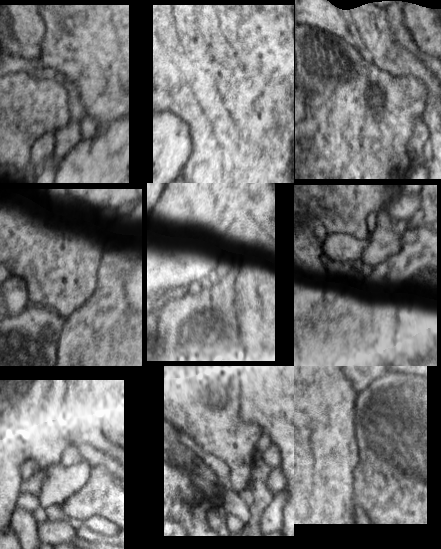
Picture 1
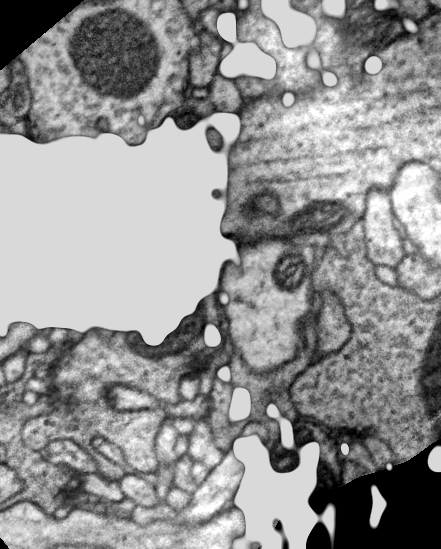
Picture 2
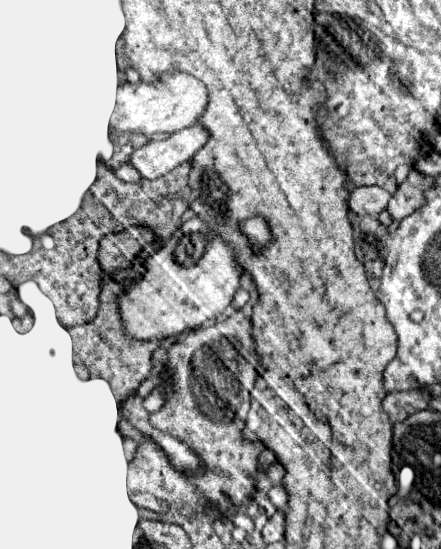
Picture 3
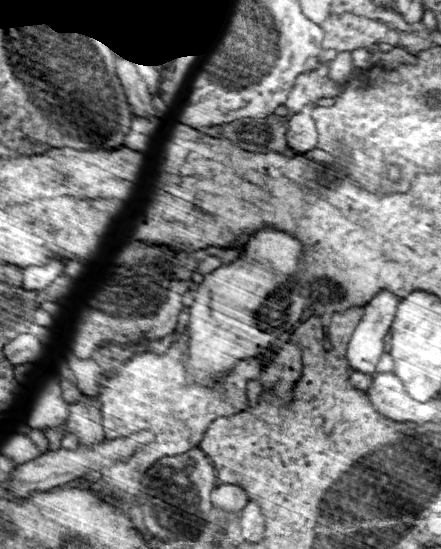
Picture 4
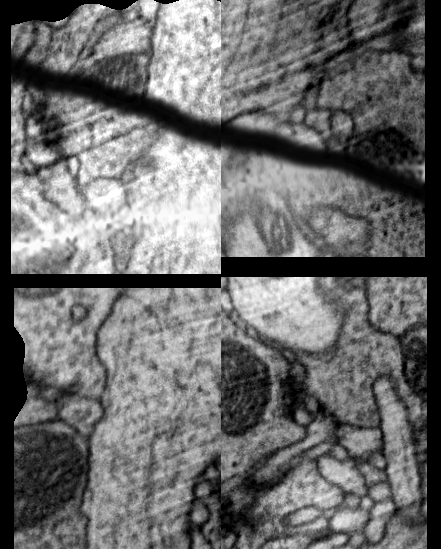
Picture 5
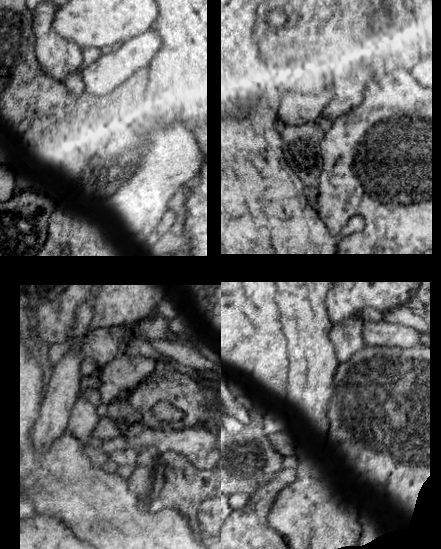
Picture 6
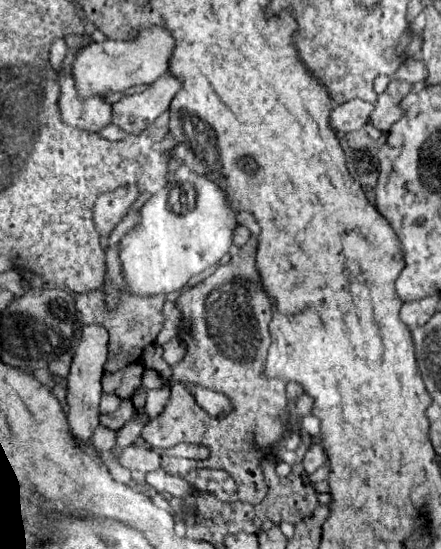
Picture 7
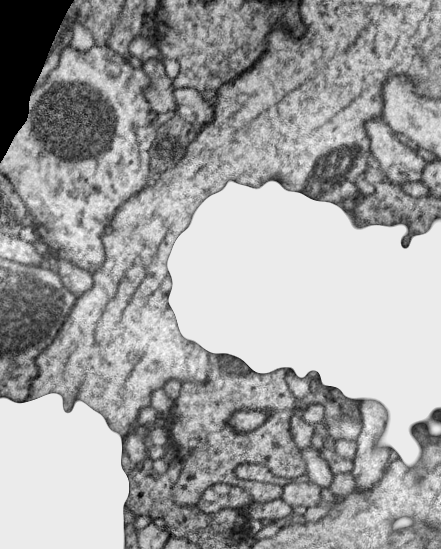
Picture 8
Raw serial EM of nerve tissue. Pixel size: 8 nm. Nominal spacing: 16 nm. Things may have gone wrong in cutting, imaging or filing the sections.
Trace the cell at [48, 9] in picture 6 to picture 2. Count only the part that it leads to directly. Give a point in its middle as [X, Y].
[414, 274]

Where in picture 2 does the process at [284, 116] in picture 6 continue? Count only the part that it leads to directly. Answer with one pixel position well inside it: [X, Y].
[223, 94]

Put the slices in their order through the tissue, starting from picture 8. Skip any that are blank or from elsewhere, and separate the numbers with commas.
8, 7, 2, 3, 5, 1, 4, 6

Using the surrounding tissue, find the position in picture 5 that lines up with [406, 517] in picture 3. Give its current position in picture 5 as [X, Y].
[68, 535]

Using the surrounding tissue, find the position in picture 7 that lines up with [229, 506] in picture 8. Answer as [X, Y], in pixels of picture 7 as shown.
[206, 490]

